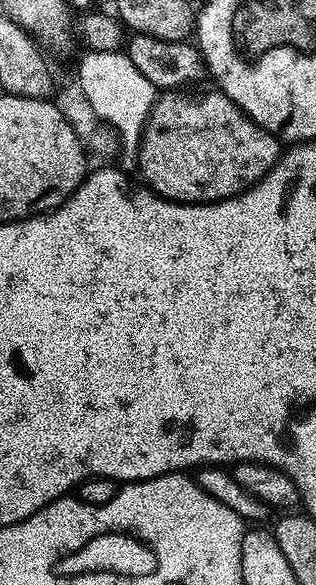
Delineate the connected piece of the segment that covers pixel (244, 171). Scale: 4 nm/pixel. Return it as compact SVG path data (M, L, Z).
M177 89L167 90L165 93L159 94L153 110L150 112L150 120L146 124L146 130L143 132L138 155L138 163L142 166L142 175L147 184L152 188L154 194L162 196L164 199L171 199L173 203L217 203L220 199L230 199L234 195L238 195L242 191L254 187L267 175L279 161L283 154L283 144L272 133L268 133L260 125L256 125L256 121L252 121L244 112L233 103L233 101L223 95L217 89L210 89L207 95L189 95L189 90Z

